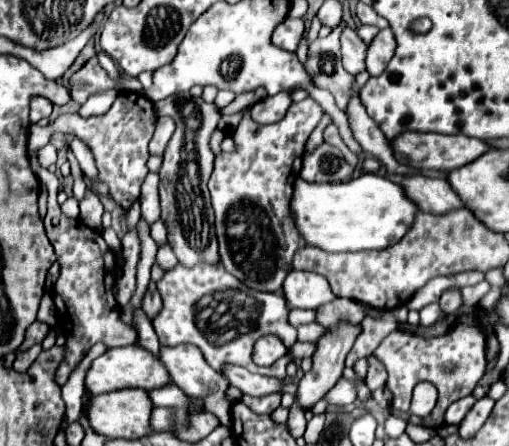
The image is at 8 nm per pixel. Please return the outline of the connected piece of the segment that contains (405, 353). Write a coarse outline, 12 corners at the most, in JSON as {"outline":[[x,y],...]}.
{"outline":[[459,323],[429,339],[397,329],[373,355],[391,407],[409,411],[419,381],[439,401],[415,425],[439,427],[487,369],[485,335]]}

